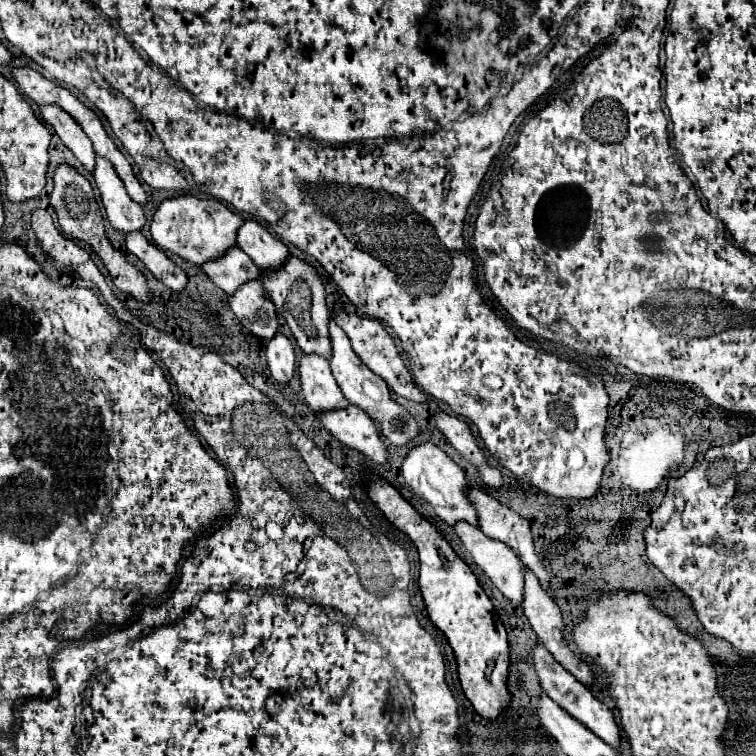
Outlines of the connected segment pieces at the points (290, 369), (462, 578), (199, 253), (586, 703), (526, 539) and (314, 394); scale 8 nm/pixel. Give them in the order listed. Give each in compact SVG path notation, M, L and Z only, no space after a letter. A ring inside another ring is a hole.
M278 333L266 347L266 361L272 377L278 383L288 383L296 371L296 353L288 337Z
M366 477L366 487L370 499L376 507L394 523L400 531L408 533L420 553L420 591L428 607L428 615L432 623L448 637L450 647L454 649L456 663L458 663L458 677L462 683L462 691L476 709L488 721L494 721L510 703L510 691L506 687L508 681L508 665L510 665L510 647L508 635L498 633L498 617L494 611L492 601L478 585L478 579L470 571L470 567L452 551L450 543L438 533L438 529L428 523L392 485L378 477ZM440 553L448 561L444 565ZM496 659L496 667L492 671L492 679L486 681L484 669L486 661Z
M180 195L164 201L154 213L150 231L152 239L160 249L166 249L194 265L204 265L222 257L228 249L236 245L236 233L244 219L232 213L216 199L196 199L192 195Z
M536 643L534 647L534 665L536 665L536 671L538 671L538 677L540 677L540 683L542 683L542 689L544 693L554 701L558 703L564 711L568 711L574 719L578 719L582 725L586 725L592 733L596 733L602 741L606 741L610 747L614 749L620 749L620 727L616 725L614 721L614 715L612 711L602 703L598 701L588 687L584 687L574 675L570 675L554 657L552 653L548 653L548 649L540 643Z
M470 489L468 495L470 495L470 501L474 503L474 507L476 507L476 511L478 511L480 529L482 529L490 539L502 541L502 543L506 543L510 549L514 549L514 553L518 555L518 559L520 559L530 571L534 571L534 575L538 577L540 585L542 585L546 591L550 591L550 575L548 575L546 567L540 563L540 559L538 559L538 555L536 555L534 541L532 541L532 533L530 533L530 523L528 523L524 517L520 517L518 513L514 513L514 511L510 511L508 507L500 505L496 499L492 499L490 495L486 495L486 493L480 491L480 489Z
M306 355L300 361L298 371L300 371L304 399L312 413L320 415L324 411L348 407L348 401L344 399L336 379L330 371L330 365L324 357Z

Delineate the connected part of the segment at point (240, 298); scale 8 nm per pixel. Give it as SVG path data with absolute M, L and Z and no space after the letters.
M260 281L244 283L244 287L230 297L230 307L240 323L264 341L270 341L280 331L276 307L264 293L264 285Z

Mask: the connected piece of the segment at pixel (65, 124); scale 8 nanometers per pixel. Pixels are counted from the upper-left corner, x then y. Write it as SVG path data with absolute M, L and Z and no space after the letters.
M56 105L40 107L40 113L54 127L56 135L74 153L74 157L82 163L82 167L88 173L92 173L96 167L96 155L94 155L92 143L88 143L88 137L84 135L82 127L66 111L60 111L60 107L56 107Z

